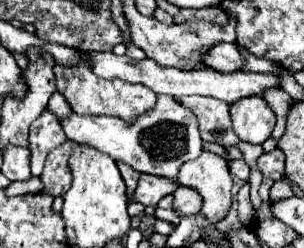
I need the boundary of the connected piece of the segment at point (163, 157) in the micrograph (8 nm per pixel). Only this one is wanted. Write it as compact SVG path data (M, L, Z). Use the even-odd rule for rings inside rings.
M158 95L158 103L146 115L138 117L132 125L124 123L118 117L94 117L94 115L70 115L62 119L64 133L70 141L90 145L114 161L122 161L140 173L160 175L160 177L178 177L178 169L184 161L196 159L202 153L202 139L196 123L196 115L188 111L172 95Z

